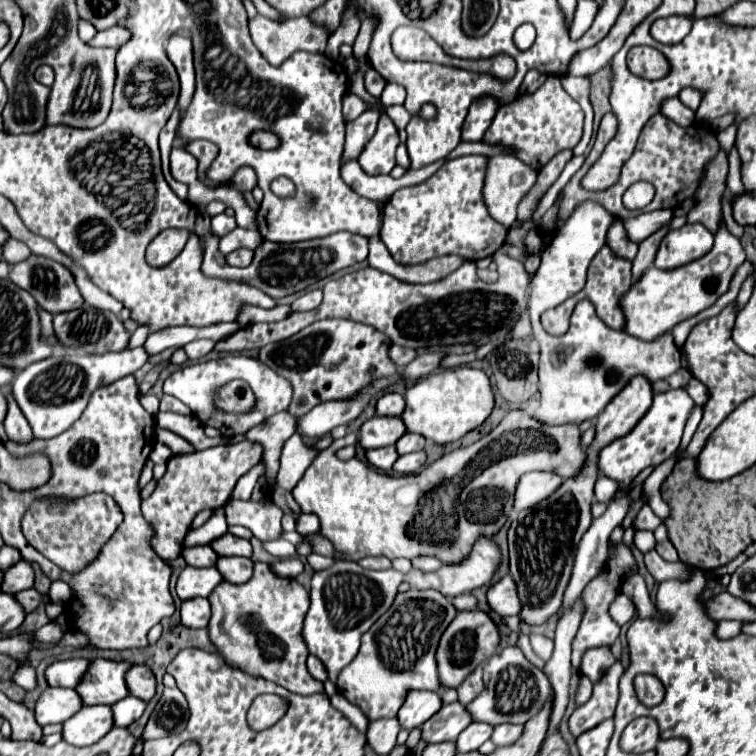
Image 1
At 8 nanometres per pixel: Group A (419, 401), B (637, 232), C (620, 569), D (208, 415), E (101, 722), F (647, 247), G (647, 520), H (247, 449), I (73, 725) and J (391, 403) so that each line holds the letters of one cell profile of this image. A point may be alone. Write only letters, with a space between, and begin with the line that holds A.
A
B
C
D
E I
F
G
H
J

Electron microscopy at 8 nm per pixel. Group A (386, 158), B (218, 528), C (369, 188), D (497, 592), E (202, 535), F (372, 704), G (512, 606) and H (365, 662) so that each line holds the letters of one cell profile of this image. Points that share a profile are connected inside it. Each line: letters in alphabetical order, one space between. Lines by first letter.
A
B E
C
D G
F H

